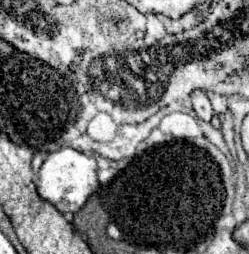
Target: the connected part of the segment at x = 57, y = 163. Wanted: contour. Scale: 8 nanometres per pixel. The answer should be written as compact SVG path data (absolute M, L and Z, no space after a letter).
M62 148L48 154L38 170L38 182L36 182L38 194L50 204L54 204L62 214L78 212L86 204L86 200L98 190L98 186L100 182L96 176L94 156L86 156L74 148Z

